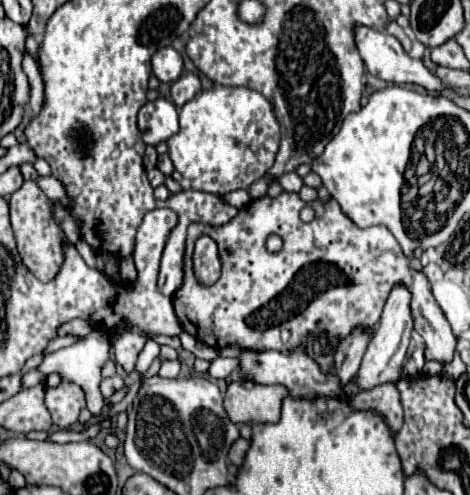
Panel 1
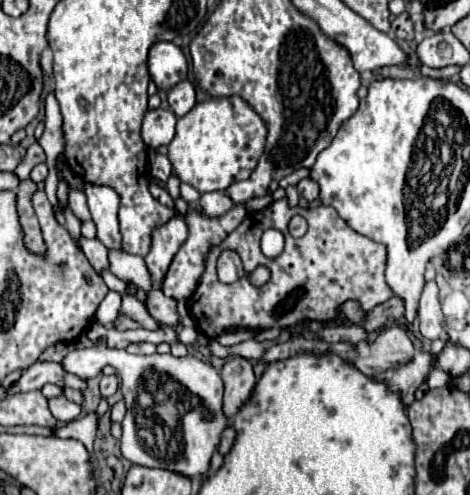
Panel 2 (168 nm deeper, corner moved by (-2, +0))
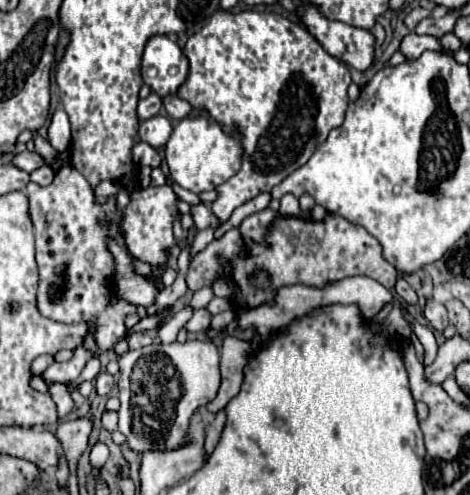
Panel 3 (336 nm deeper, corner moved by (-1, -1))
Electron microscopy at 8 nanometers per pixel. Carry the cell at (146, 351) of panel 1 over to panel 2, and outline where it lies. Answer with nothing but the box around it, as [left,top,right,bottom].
[126,343,156,355]

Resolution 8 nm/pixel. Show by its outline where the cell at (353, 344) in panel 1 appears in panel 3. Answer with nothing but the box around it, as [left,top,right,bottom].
[395,278,417,304]

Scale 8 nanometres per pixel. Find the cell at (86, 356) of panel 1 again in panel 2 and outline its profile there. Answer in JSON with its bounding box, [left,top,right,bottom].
[62,345,230,479]

